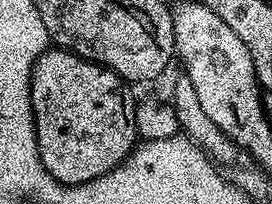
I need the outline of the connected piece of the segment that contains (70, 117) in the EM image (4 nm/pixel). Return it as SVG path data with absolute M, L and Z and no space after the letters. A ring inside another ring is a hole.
M59 47L49 48L32 69L32 110L36 124L38 151L46 171L63 185L81 185L106 175L128 158L138 141L135 125L137 102L128 94L129 86L112 69L88 61Z

